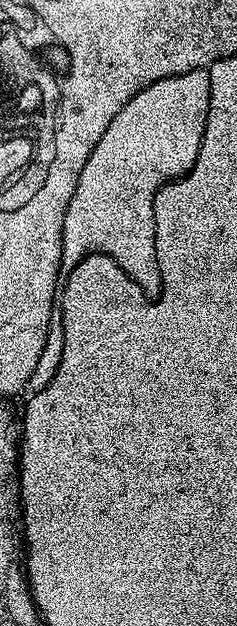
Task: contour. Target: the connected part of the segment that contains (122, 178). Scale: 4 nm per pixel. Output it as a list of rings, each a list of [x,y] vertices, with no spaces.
[[[196,68],[187,74],[168,76],[159,82],[151,82],[139,94],[132,96],[127,103],[111,118],[111,126],[99,138],[95,150],[91,150],[91,158],[87,158],[87,166],[83,166],[83,174],[79,174],[81,194],[85,194],[85,186],[97,186],[103,190],[107,200],[125,200],[131,194],[131,200],[139,202],[139,196],[151,198],[155,202],[155,194],[163,190],[169,181],[186,176],[195,166],[195,158],[199,158],[199,146],[203,142],[203,130],[207,130],[207,114],[209,113],[209,69]]]

